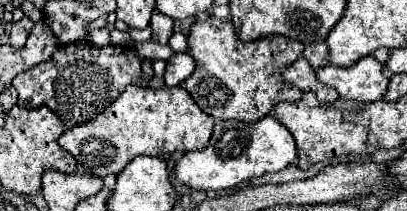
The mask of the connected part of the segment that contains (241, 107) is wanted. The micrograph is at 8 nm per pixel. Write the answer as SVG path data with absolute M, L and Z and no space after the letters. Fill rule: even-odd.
M210 16L204 22L192 24L188 46L192 58L196 60L196 70L188 76L184 88L190 92L194 102L214 118L258 122L268 116L278 102L296 102L302 96L296 86L282 78L282 70L298 58L300 50L304 50L304 44L300 42L280 34L264 36L254 42L240 42L230 20ZM292 44L298 44L296 54L292 52Z

